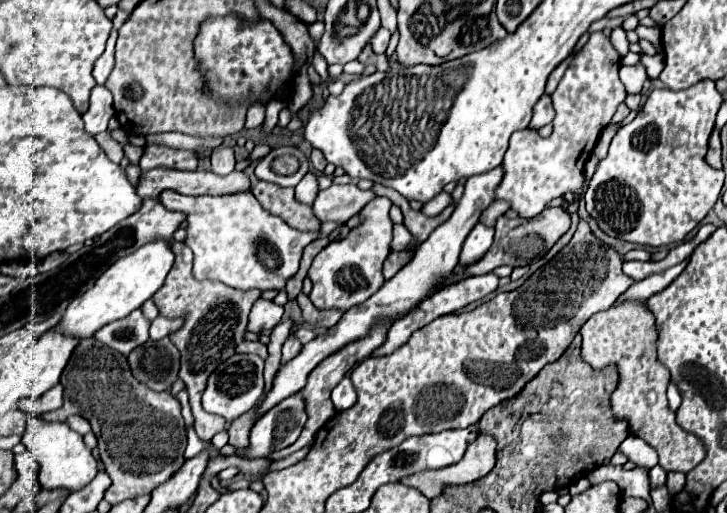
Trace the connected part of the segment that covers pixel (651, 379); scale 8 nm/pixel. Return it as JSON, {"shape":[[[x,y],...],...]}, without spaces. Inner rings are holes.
{"shape":[[[642,301],[614,303],[608,311],[592,315],[582,325],[580,333],[584,337],[584,341],[582,341],[582,359],[586,363],[590,363],[594,369],[602,369],[606,365],[618,365],[620,383],[618,383],[618,389],[612,393],[612,411],[616,411],[618,417],[622,415],[628,421],[631,434],[644,439],[650,447],[654,447],[658,451],[660,467],[664,471],[688,473],[690,469],[694,469],[706,457],[706,447],[704,447],[702,439],[698,439],[696,435],[692,435],[688,431],[682,431],[682,427],[678,427],[678,423],[676,423],[676,415],[668,409],[666,387],[670,383],[670,371],[658,361],[658,355],[656,355],[658,331],[656,331],[654,315],[646,307],[646,303],[642,303]]]}

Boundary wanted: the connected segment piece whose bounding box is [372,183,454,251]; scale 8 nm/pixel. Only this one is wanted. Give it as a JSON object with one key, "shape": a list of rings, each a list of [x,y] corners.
{"shape":[[[374,183],[372,191],[374,191],[376,195],[380,195],[380,197],[388,197],[394,205],[398,205],[398,207],[402,209],[404,225],[406,225],[408,231],[412,233],[412,243],[406,247],[408,251],[416,251],[418,245],[424,243],[424,241],[428,239],[428,235],[430,235],[438,225],[442,225],[442,223],[452,215],[452,211],[454,211],[454,205],[450,205],[450,207],[446,207],[440,215],[436,215],[436,217],[426,217],[422,211],[414,211],[414,209],[408,205],[408,201],[406,201],[402,195],[398,195],[398,191],[394,191],[394,189],[388,189],[388,187],[382,187],[382,185]]]}

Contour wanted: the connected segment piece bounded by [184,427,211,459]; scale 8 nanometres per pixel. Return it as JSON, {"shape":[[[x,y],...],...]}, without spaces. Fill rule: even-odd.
{"shape":[[[193,427],[187,430],[187,446],[185,449],[185,459],[196,456],[202,449],[205,449],[211,442],[205,442],[199,439]]]}

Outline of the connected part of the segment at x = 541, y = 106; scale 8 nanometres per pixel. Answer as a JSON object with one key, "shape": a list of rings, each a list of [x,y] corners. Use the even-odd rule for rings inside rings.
{"shape":[[[542,95],[542,97],[540,97],[540,101],[538,101],[538,103],[536,103],[536,107],[534,107],[532,121],[530,121],[528,129],[538,131],[540,127],[544,127],[544,125],[552,123],[552,119],[554,119],[554,107],[552,107],[552,101],[550,101],[550,97],[548,97],[548,95]]]}

